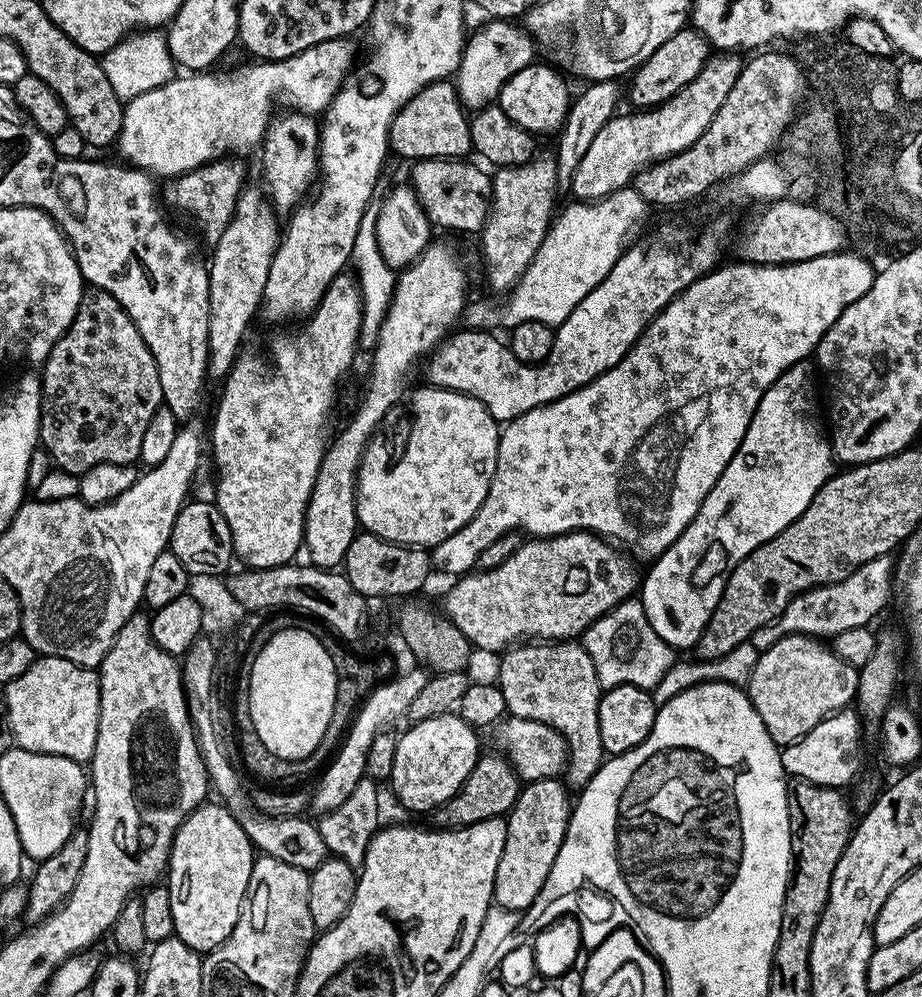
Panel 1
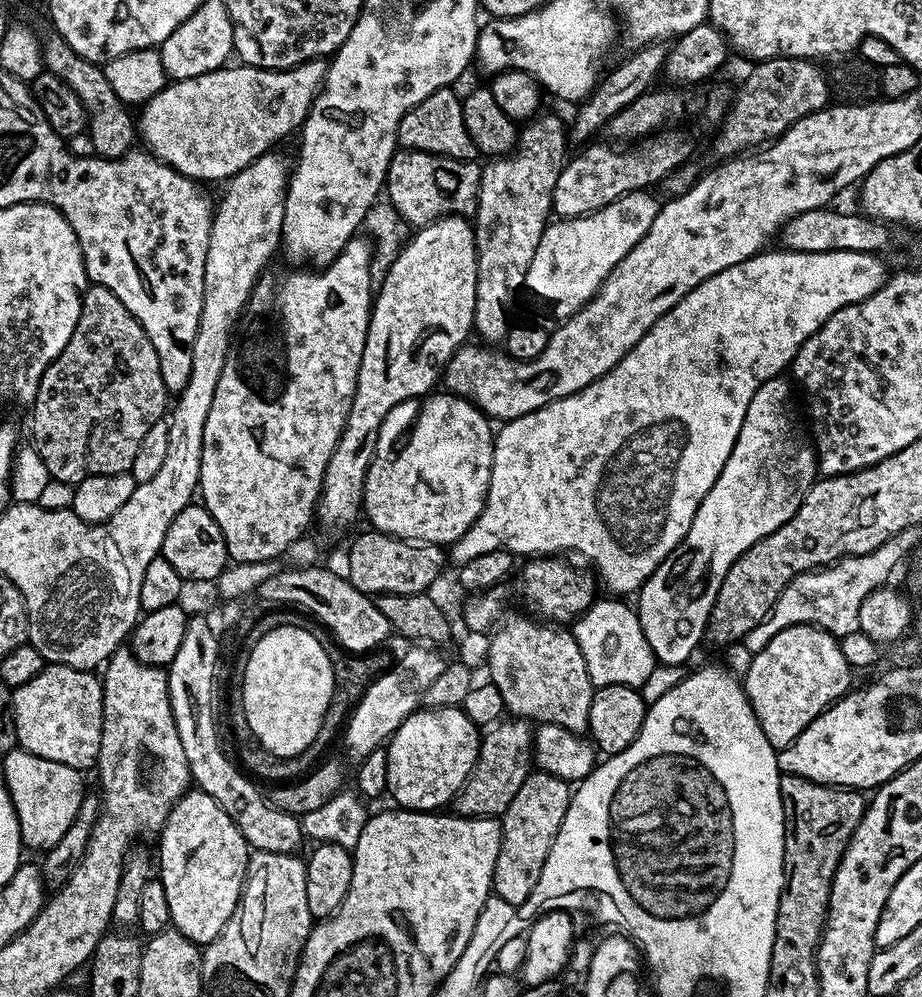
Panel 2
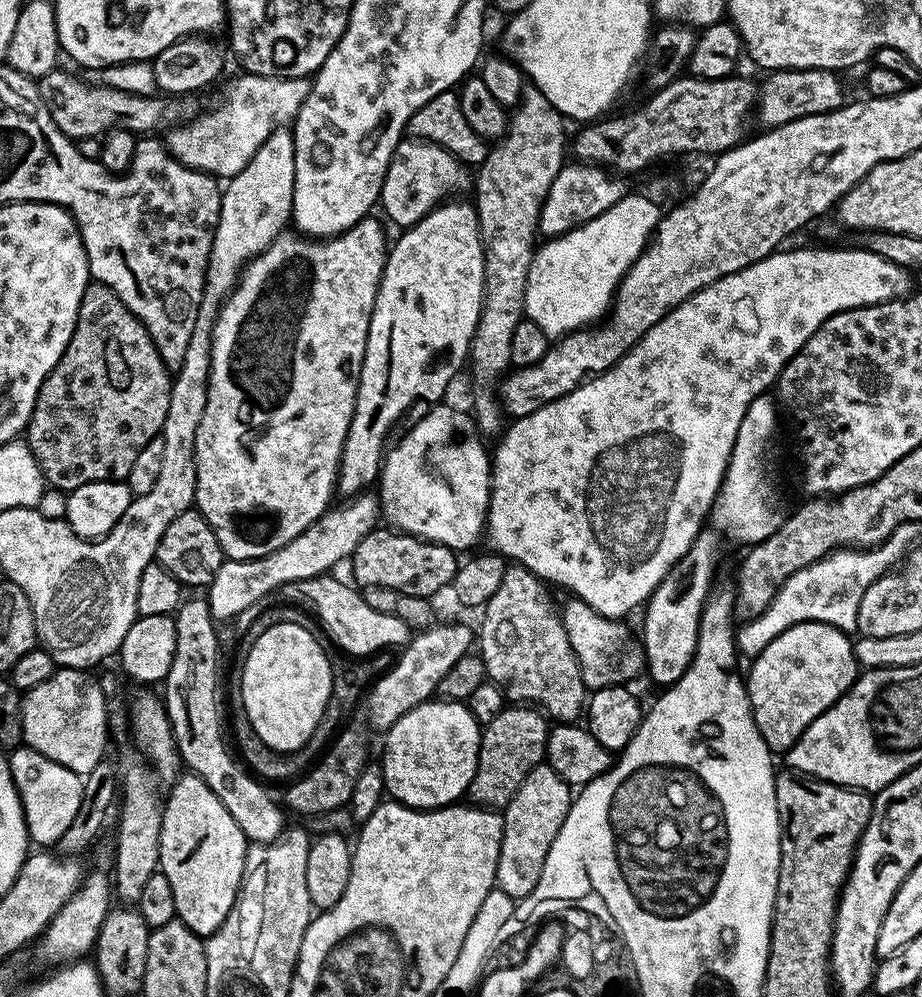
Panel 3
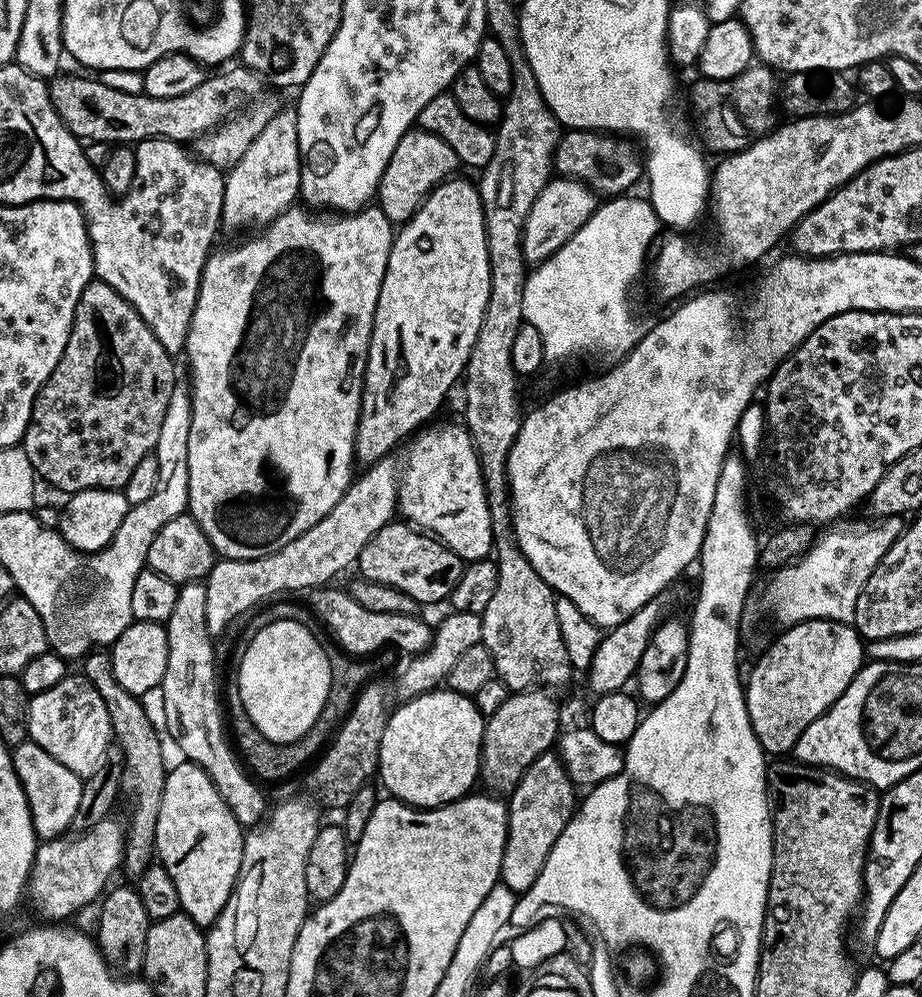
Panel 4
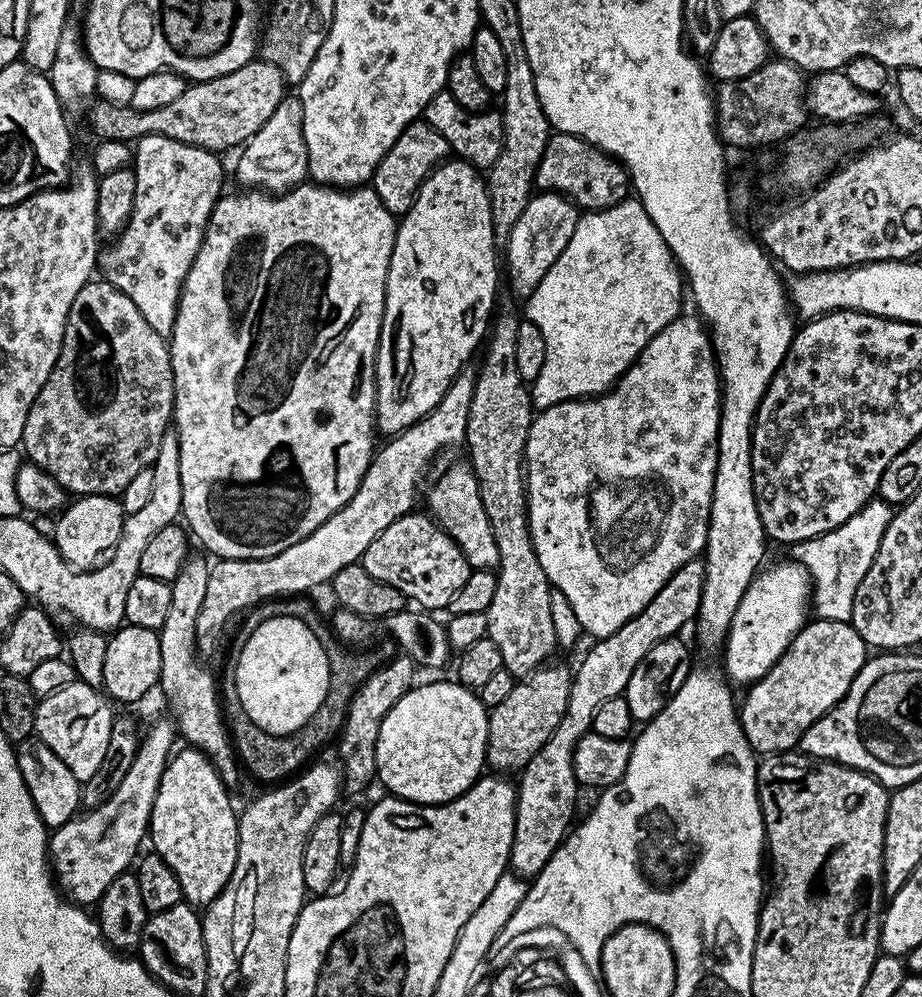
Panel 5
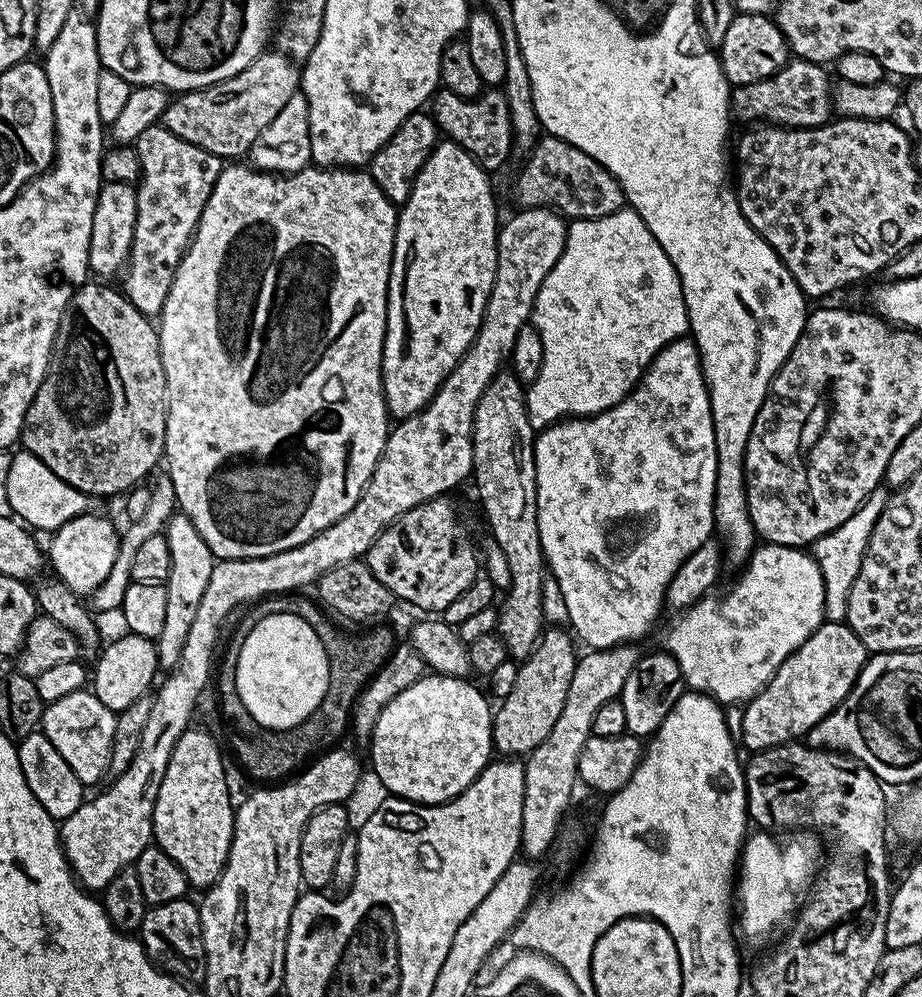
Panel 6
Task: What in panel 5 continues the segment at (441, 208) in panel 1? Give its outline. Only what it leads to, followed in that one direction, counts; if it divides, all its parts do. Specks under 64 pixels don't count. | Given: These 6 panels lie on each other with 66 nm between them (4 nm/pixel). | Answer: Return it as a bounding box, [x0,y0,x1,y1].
[370,119,450,214]

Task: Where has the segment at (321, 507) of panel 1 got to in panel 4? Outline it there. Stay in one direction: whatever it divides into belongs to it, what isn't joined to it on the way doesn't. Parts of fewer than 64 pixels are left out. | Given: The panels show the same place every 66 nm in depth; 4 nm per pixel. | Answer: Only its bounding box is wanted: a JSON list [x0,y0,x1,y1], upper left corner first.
[355,178,490,466]

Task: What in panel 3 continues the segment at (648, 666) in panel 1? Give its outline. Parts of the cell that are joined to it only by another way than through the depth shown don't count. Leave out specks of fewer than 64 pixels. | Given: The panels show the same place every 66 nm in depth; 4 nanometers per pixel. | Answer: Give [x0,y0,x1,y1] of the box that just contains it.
[560,598,646,690]

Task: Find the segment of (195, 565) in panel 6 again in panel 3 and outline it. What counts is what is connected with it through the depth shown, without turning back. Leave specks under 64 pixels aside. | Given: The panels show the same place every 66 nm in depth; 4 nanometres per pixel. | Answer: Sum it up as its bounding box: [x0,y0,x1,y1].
[162,595,286,844]

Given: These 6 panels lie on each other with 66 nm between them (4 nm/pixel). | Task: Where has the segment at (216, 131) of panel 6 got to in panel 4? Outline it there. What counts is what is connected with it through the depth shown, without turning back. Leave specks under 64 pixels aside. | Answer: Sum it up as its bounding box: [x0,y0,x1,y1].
[47,66,261,146]

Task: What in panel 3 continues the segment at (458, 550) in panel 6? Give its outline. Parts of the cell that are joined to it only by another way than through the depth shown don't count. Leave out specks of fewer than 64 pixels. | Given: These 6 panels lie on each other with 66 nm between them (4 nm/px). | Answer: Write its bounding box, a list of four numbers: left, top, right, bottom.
[350,526,458,598]

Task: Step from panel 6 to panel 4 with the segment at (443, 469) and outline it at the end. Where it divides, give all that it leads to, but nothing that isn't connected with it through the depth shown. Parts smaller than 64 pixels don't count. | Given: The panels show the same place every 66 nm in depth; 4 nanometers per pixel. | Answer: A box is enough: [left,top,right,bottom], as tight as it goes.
[26,178,598,922]

